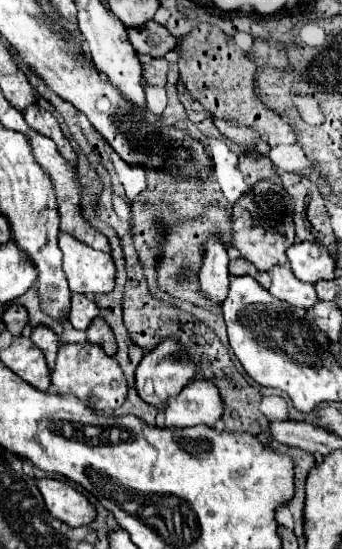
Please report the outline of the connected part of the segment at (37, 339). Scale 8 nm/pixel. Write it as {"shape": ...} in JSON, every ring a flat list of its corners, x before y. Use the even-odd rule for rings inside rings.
{"shape":[[37,326,31,332,31,342,37,348,41,348,41,352,45,354,45,360,47,360,47,366,49,366,49,372,51,372,53,366,55,366,55,356,57,356,57,348,59,348,57,334,53,330,49,330,47,326]]}

